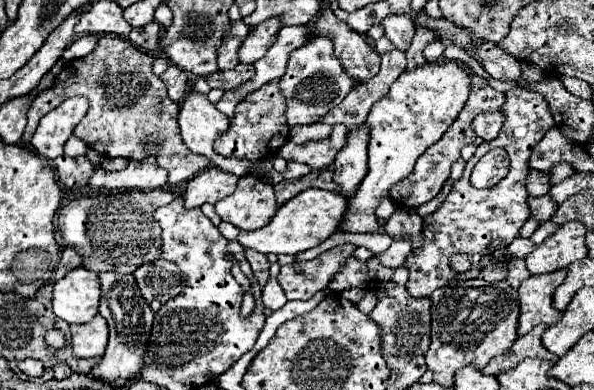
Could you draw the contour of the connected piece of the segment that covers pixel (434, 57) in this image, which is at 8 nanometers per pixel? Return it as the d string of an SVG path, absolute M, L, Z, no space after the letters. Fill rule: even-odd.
M438 39L424 49L424 57L426 57L428 63L442 61L442 53L444 53L444 45L442 45L442 41L438 41Z

